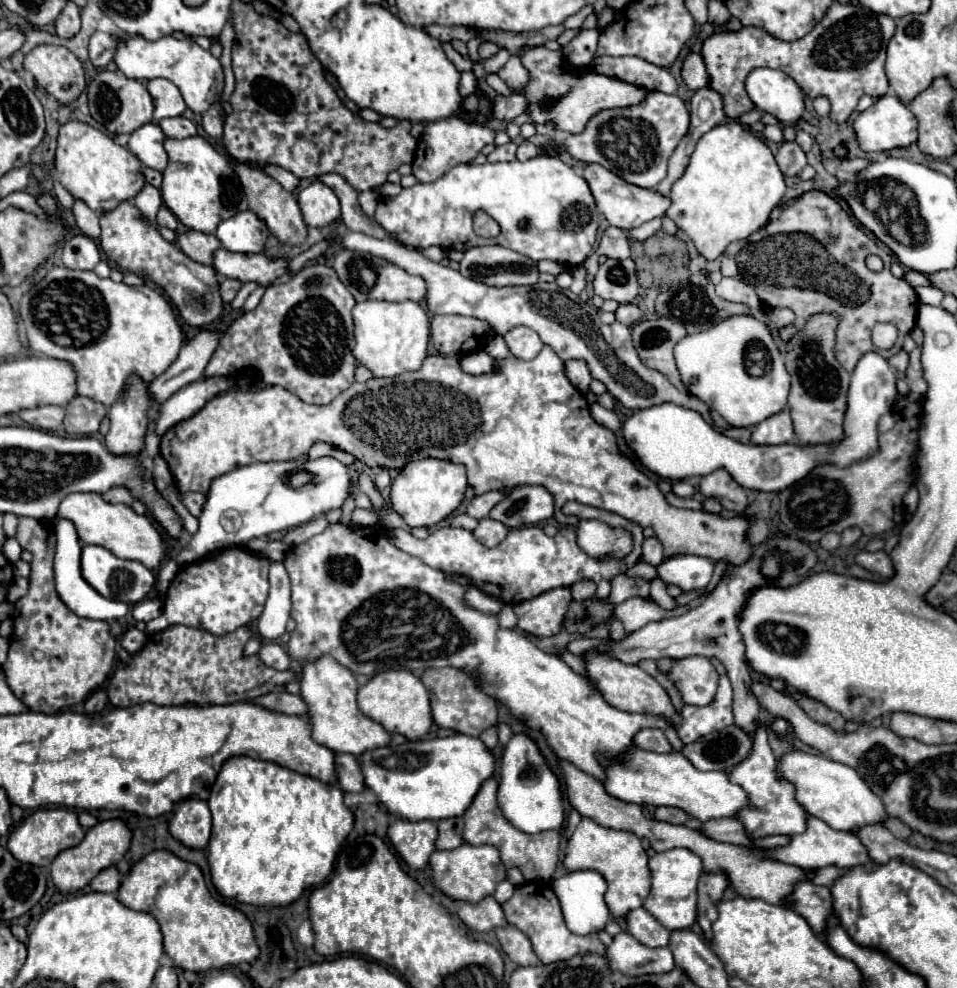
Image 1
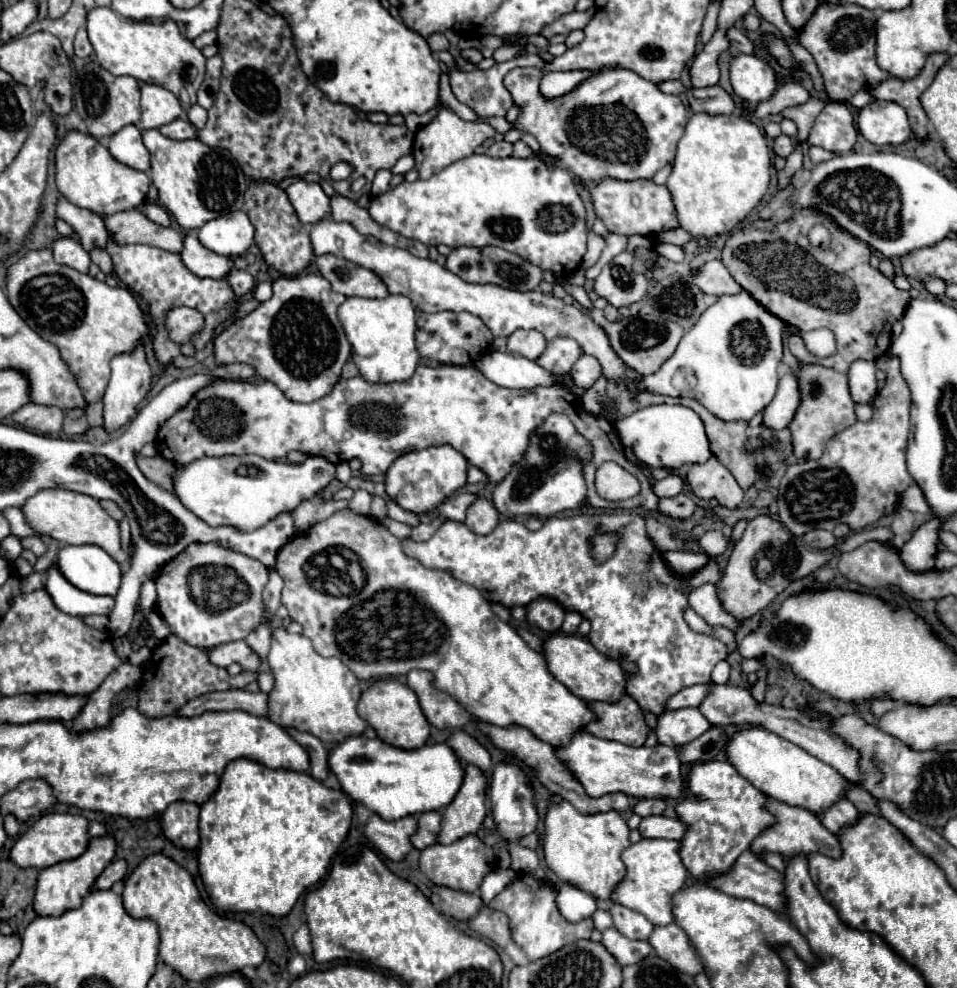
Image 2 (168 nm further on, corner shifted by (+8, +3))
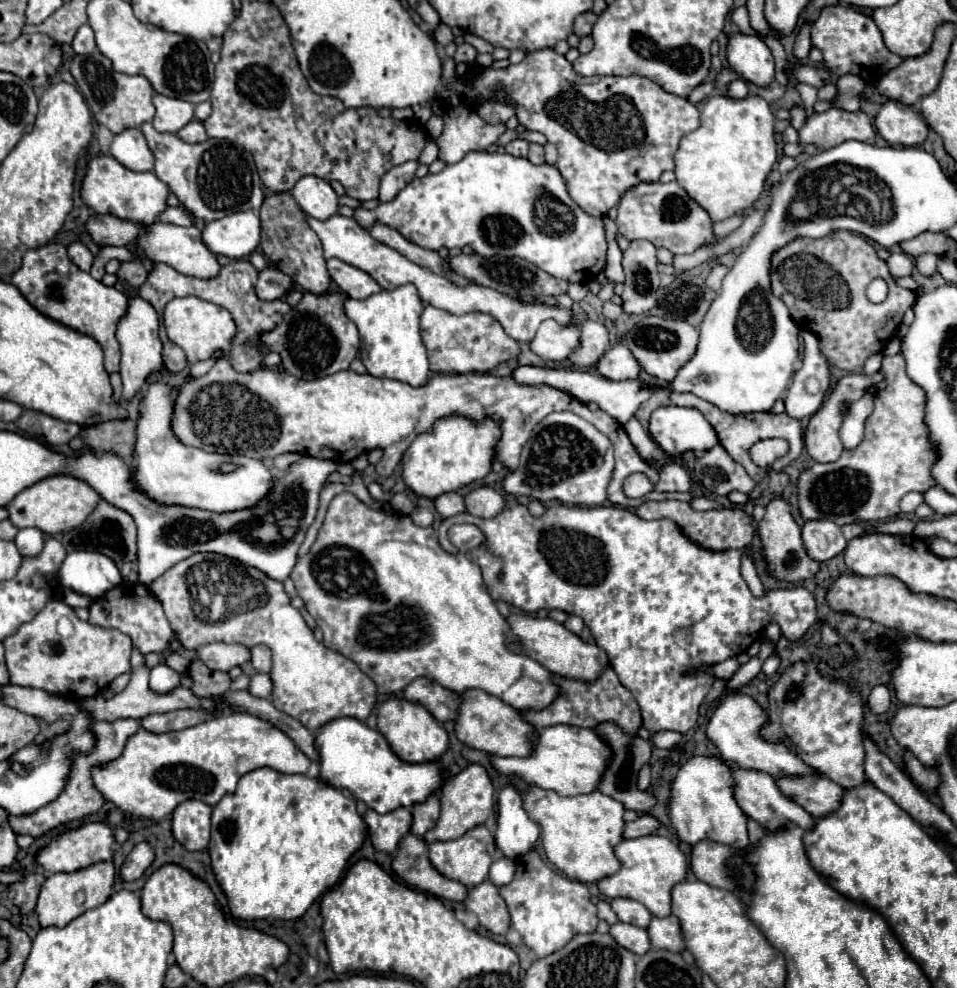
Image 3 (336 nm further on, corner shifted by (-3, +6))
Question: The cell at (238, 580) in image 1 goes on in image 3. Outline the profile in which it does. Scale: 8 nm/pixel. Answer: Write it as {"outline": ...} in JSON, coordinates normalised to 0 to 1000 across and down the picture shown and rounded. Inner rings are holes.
{"outline":[[[203,561],[165,583],[157,591],[157,597],[171,613],[173,626],[192,658],[203,658],[207,652],[219,650],[255,652],[257,656],[268,652],[280,654],[284,658],[284,713],[313,729],[324,741],[349,727],[368,725],[382,729],[389,721],[395,702],[393,692],[368,668],[330,650],[313,617],[303,611],[295,589],[238,563]],[[213,595],[219,599],[217,607],[211,607]],[[226,601],[234,603],[236,609],[247,607],[247,611],[263,613],[217,613],[224,611],[222,605]]]}

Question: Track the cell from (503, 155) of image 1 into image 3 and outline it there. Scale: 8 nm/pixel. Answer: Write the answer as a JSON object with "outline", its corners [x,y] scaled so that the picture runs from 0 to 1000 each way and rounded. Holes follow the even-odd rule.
{"outline":[[[537,142],[529,148],[529,154],[535,156],[535,158],[550,158],[552,156],[552,144],[550,142]]]}

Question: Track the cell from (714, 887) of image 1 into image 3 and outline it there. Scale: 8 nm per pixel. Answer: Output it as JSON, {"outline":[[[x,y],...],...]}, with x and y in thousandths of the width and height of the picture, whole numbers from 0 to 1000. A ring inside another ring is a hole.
{"outline":[[[725,765],[717,769],[700,794],[700,808],[696,812],[702,838],[717,854],[725,850],[746,850],[767,858],[780,858],[780,824],[765,808],[765,789],[757,771],[748,765]]]}

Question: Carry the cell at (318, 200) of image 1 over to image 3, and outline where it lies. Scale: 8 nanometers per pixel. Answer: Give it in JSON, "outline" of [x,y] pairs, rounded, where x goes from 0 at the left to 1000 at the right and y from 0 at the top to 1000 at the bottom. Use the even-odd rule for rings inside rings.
{"outline":[[[318,178],[303,192],[309,206],[326,221],[341,223],[353,215],[353,198],[347,188],[332,178]]]}

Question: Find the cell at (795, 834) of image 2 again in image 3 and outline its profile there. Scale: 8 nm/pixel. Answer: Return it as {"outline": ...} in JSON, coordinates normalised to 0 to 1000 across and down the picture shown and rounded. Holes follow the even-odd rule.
{"outline":[[[763,771],[757,773],[763,777],[765,783],[765,791],[767,791],[765,800],[767,800],[769,814],[777,820],[780,826],[788,828],[792,834],[809,834],[809,838],[813,838],[813,834],[821,834],[821,830],[830,830],[830,834],[834,834],[840,840],[846,840],[851,836],[851,828],[844,822],[838,822],[834,814],[825,814],[821,806],[813,806],[813,798],[809,798],[809,787],[805,783],[786,777],[773,777]]]}

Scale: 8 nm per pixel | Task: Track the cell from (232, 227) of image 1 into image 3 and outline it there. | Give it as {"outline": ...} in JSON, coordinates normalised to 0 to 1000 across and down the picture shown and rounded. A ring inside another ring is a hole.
{"outline":[[[257,213],[217,225],[211,233],[211,245],[226,259],[255,261],[272,247],[272,221]]]}

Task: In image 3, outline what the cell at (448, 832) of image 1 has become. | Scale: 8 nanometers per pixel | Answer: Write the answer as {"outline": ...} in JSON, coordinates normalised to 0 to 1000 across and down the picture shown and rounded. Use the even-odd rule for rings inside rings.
{"outline":[[[449,804],[443,812],[433,814],[431,816],[433,830],[431,830],[428,842],[435,846],[443,846],[458,832],[458,822],[460,822],[460,812],[456,804]]]}

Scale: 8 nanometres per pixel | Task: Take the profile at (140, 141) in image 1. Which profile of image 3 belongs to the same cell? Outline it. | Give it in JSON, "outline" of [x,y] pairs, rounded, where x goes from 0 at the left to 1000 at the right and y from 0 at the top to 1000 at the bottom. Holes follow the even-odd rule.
{"outline":[[[144,130],[125,134],[115,144],[117,160],[140,174],[157,174],[161,170],[161,158],[153,146],[153,140]]]}

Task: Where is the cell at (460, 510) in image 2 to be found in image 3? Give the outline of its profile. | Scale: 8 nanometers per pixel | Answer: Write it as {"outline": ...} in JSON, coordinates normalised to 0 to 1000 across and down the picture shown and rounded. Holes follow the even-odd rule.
{"outline":[[[468,498],[468,500],[454,504],[454,512],[462,524],[470,524],[481,518],[487,518],[487,512],[483,510],[483,502],[479,498]]]}

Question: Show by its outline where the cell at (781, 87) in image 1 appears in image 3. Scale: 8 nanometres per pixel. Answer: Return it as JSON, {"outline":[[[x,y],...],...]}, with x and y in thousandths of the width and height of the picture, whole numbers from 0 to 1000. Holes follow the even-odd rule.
{"outline":[[[763,32],[759,61],[767,73],[790,87],[803,87],[809,81],[809,57],[792,36]]]}

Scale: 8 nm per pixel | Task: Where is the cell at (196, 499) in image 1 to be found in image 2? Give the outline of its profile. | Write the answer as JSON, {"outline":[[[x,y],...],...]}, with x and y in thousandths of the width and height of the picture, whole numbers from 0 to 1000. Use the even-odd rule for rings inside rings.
{"outline":[[[143,461],[143,471],[154,485],[164,489],[172,497],[181,497],[181,485],[183,485],[181,469],[172,467],[170,463],[147,463],[147,461]]]}

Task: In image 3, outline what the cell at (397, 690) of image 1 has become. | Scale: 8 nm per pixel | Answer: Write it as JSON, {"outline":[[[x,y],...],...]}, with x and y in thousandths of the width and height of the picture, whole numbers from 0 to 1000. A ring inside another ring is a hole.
{"outline":[[[408,706],[408,709],[397,713],[397,717],[395,717],[395,739],[399,741],[399,745],[408,753],[410,761],[426,773],[456,771],[458,767],[462,767],[462,763],[468,757],[468,743],[462,737],[462,733],[456,731],[449,725],[449,721],[445,721],[445,717],[441,717],[439,713],[428,713],[420,706],[418,709]]]}

